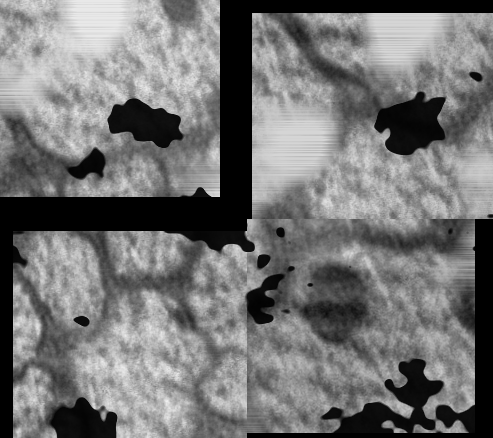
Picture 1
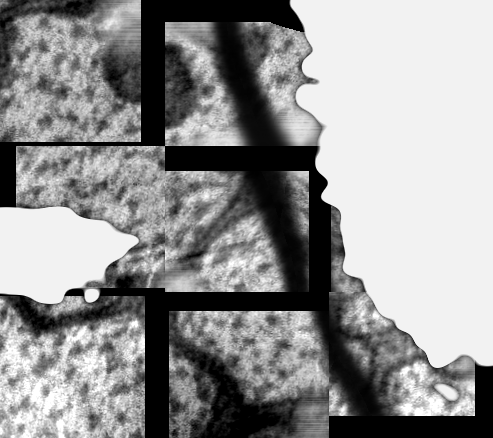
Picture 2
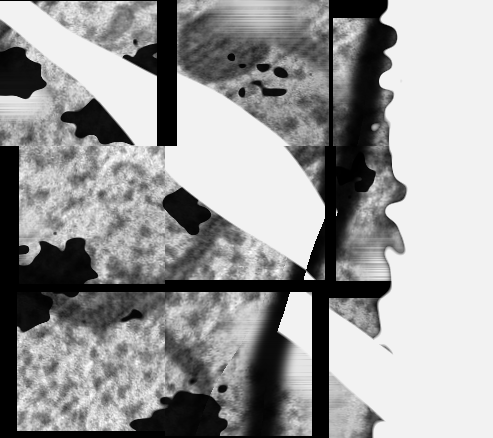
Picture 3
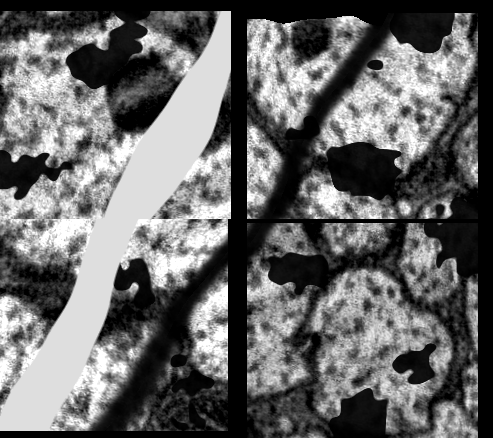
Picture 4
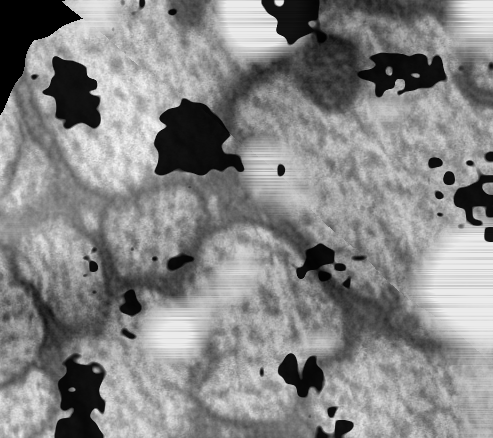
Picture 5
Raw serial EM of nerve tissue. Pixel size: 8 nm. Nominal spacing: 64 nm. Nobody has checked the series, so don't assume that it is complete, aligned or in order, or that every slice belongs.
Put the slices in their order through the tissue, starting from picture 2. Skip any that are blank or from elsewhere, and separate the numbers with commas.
2, 1, 5, 3, 4

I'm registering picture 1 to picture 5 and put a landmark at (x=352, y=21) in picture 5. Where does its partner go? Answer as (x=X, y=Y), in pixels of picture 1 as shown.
(x=350, y=248)

